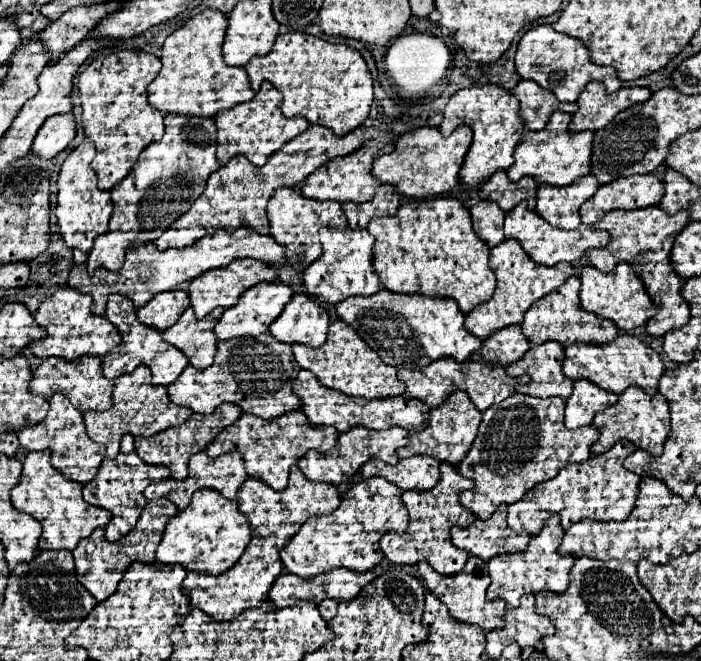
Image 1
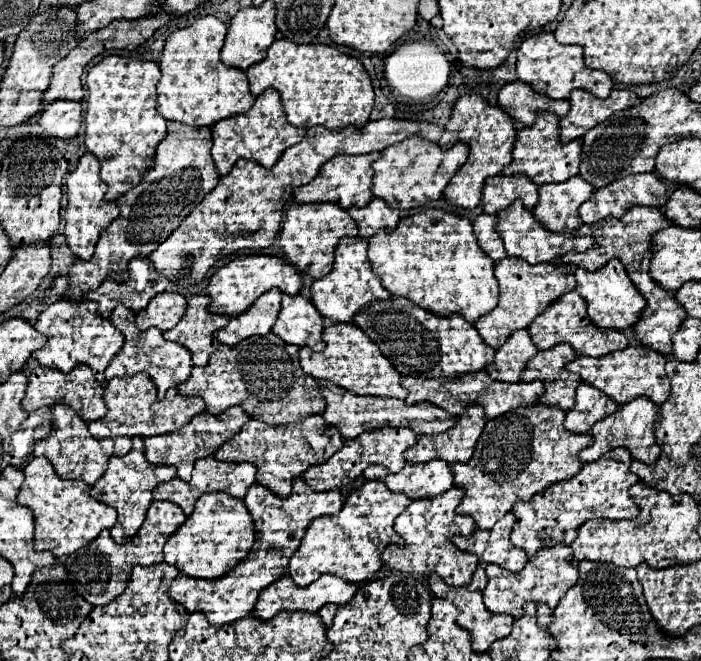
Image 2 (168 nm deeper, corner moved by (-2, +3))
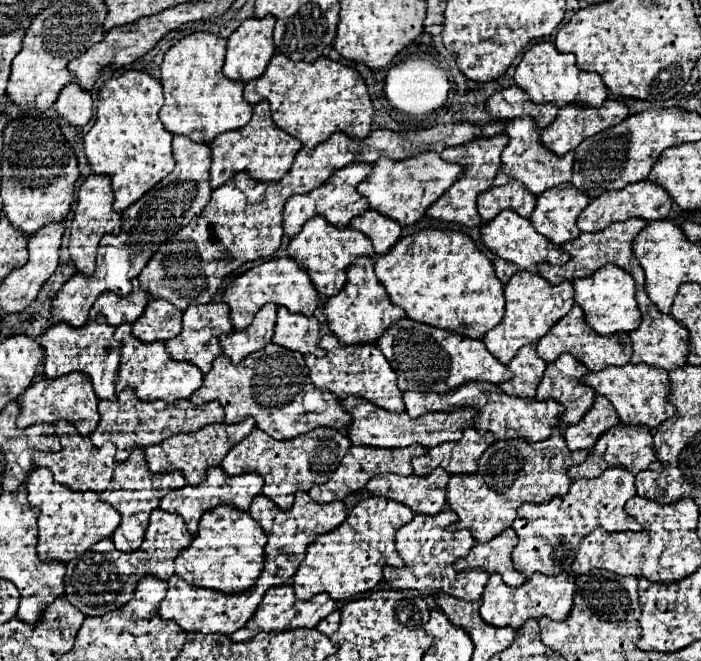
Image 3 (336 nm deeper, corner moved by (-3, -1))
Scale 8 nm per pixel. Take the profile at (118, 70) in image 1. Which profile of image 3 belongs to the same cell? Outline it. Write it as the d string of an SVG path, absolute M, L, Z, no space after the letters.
M124 70L122 74L112 74L98 92L96 120L94 126L84 136L84 152L96 174L110 176L116 212L126 210L130 204L138 200L138 196L148 192L156 182L160 182L164 176L168 176L174 170L174 158L170 148L172 134L166 132L166 128L158 120L158 110L162 108L162 104L164 104L164 96L162 96L160 80L152 78L142 70Z

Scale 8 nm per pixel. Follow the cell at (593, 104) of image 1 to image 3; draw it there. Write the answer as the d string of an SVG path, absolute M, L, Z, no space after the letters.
M606 100L600 108L592 108L592 106L580 106L580 104L568 104L564 108L560 108L556 120L542 130L542 142L546 148L550 148L556 156L564 156L566 152L574 150L582 140L610 128L616 126L618 122L622 122L628 116L628 106L622 100Z

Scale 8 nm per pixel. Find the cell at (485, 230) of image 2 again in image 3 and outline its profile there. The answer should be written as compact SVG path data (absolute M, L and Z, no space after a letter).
M494 258L494 270L496 270L496 276L506 284L506 280L510 280L510 276L518 270L518 266L514 266L502 258Z

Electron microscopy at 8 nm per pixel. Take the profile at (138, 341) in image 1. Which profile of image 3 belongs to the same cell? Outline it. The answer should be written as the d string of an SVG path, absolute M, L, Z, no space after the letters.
M142 340L138 342L140 342L138 346L122 344L122 358L116 372L116 392L132 388L140 400L146 402L162 400L166 404L174 404L180 398L188 398L194 390L202 386L204 374L190 362L172 360L164 348L164 342L150 342L150 344L142 344Z

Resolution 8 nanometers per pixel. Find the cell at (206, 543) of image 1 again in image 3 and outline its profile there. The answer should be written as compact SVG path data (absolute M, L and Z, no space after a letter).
M222 504L216 510L202 514L200 528L190 546L184 548L184 552L178 552L174 560L176 574L192 586L222 590L226 594L244 592L254 586L260 576L264 564L264 544L266 534L248 512Z

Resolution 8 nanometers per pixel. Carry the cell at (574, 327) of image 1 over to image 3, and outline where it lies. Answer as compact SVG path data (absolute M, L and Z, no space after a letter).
M574 306L562 320L558 320L558 324L554 324L550 328L550 332L536 344L536 350L538 350L540 358L546 362L556 360L564 352L574 354L582 364L586 364L588 370L594 370L594 372L598 372L600 368L606 368L606 366L624 366L630 362L630 356L632 356L632 346L630 346L628 334L612 334L612 336L596 334L582 318L580 306Z

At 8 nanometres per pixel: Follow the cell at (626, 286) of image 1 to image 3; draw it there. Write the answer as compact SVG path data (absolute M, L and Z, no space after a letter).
M604 266L588 278L578 278L574 284L574 302L584 310L586 322L600 336L610 336L616 332L632 332L642 322L640 308L634 298L632 276L618 266Z

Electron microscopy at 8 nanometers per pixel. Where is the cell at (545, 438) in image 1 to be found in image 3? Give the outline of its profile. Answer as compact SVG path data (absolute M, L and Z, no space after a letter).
M558 428L552 432L552 436L548 436L546 440L540 440L538 444L530 444L528 440L496 440L496 442L492 442L492 446L478 460L478 472L454 474L448 482L446 500L448 500L448 506L458 514L458 522L452 524L450 528L458 528L458 530L468 528L478 542L492 540L502 530L512 526L512 522L516 518L516 510L522 502L540 504L540 502L552 500L554 496L566 494L572 484L572 480L568 478L568 468L572 464L580 464L586 456L588 456L588 452L570 452L566 448L566 442L562 440L562 434Z

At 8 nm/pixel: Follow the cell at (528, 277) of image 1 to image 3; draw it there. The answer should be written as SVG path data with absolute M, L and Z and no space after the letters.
M518 270L506 284L504 284L504 296L506 296L506 314L498 326L494 326L482 342L490 350L494 358L498 358L502 364L508 364L518 348L524 344L536 344L562 316L570 312L574 306L574 286L572 282L560 282L550 284L546 278L538 276L538 272Z

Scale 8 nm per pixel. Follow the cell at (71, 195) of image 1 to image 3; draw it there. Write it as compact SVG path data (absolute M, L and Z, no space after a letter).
M90 174L82 182L82 186L78 188L78 204L76 204L76 210L74 210L68 248L70 248L72 262L76 264L76 270L82 272L84 276L90 276L94 272L96 248L98 248L100 238L108 232L112 232L112 234L120 232L120 214L112 210L112 202L114 202L114 194L112 194L112 186L110 186L108 176Z

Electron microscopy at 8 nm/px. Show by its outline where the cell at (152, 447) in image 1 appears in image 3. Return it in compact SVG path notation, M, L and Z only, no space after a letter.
M250 416L238 424L210 424L206 428L200 428L196 433L189 434L176 434L168 440L164 440L162 444L154 444L154 446L148 446L144 452L146 452L146 462L148 462L148 468L152 472L172 472L172 470L182 470L184 472L184 478L186 478L186 484L190 486L196 486L204 480L206 476L206 470L210 466L218 466L222 462L222 458L228 454L228 450L238 444L240 440L244 440L252 428L256 426L254 420L250 420Z

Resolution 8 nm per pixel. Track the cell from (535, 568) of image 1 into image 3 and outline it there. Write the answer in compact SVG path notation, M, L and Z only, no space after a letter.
M560 572L558 576L546 576L546 574L534 574L526 584L520 588L510 588L502 582L498 574L490 576L484 594L482 594L482 606L480 616L484 622L492 626L512 626L514 630L520 630L524 620L528 618L542 618L548 616L552 620L564 620L572 608L572 596L576 592L574 586L574 574L572 572Z

